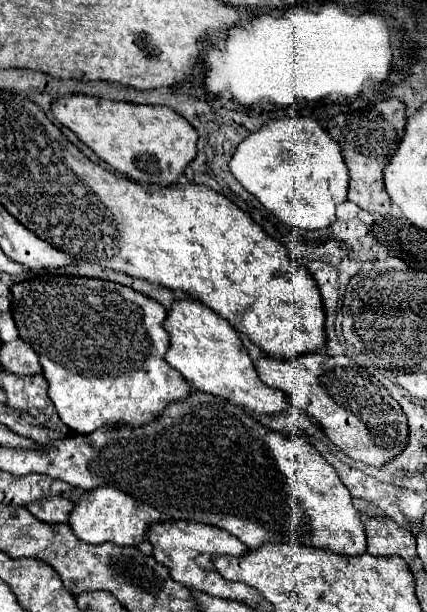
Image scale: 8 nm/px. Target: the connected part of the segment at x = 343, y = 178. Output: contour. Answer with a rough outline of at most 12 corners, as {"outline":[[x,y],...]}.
{"outline":[[310,117],[269,120],[229,168],[273,216],[321,230],[347,200]]}

